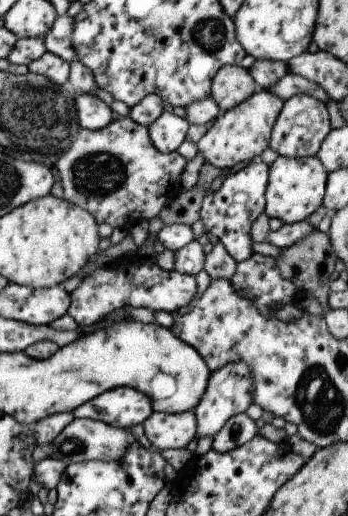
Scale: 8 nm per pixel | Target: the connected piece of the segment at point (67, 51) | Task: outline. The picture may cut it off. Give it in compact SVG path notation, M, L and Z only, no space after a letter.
M57 16L47 34L43 37L46 52L53 53L56 57L70 63L77 59L74 48L71 46L71 35L74 25L73 17Z

